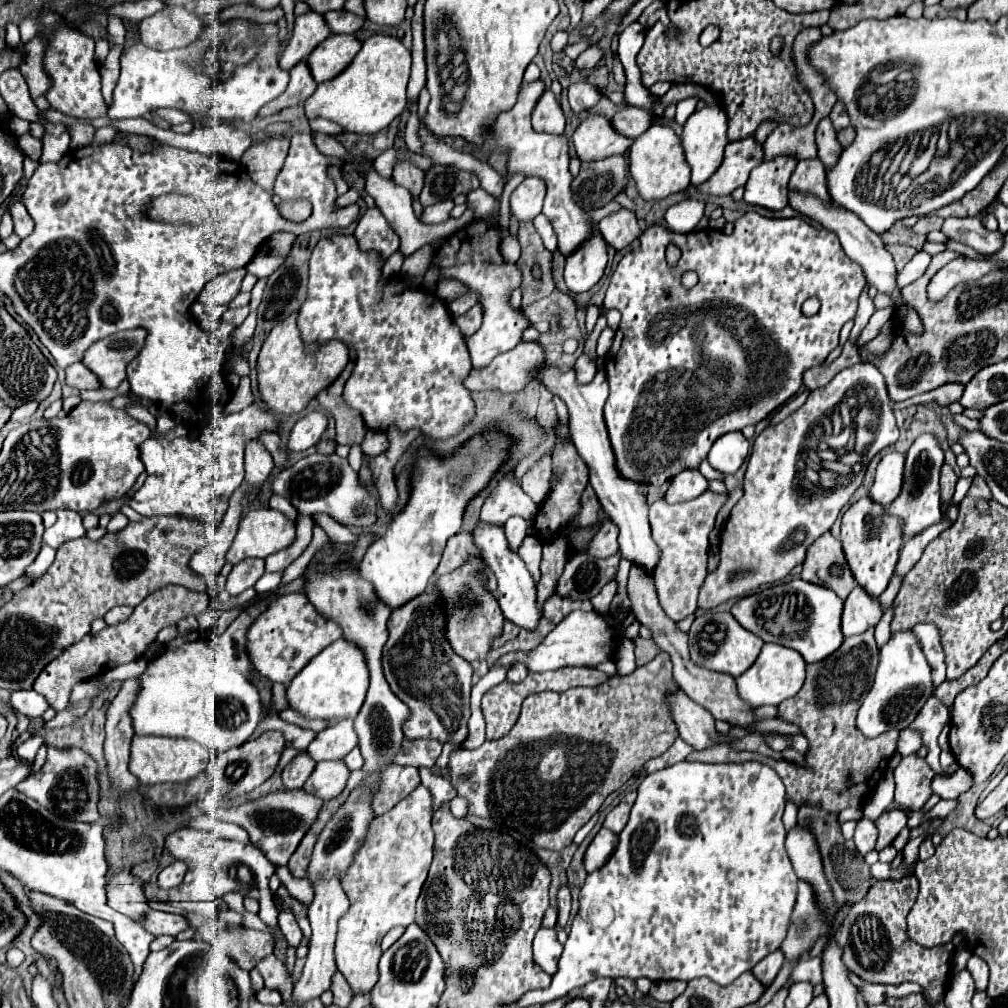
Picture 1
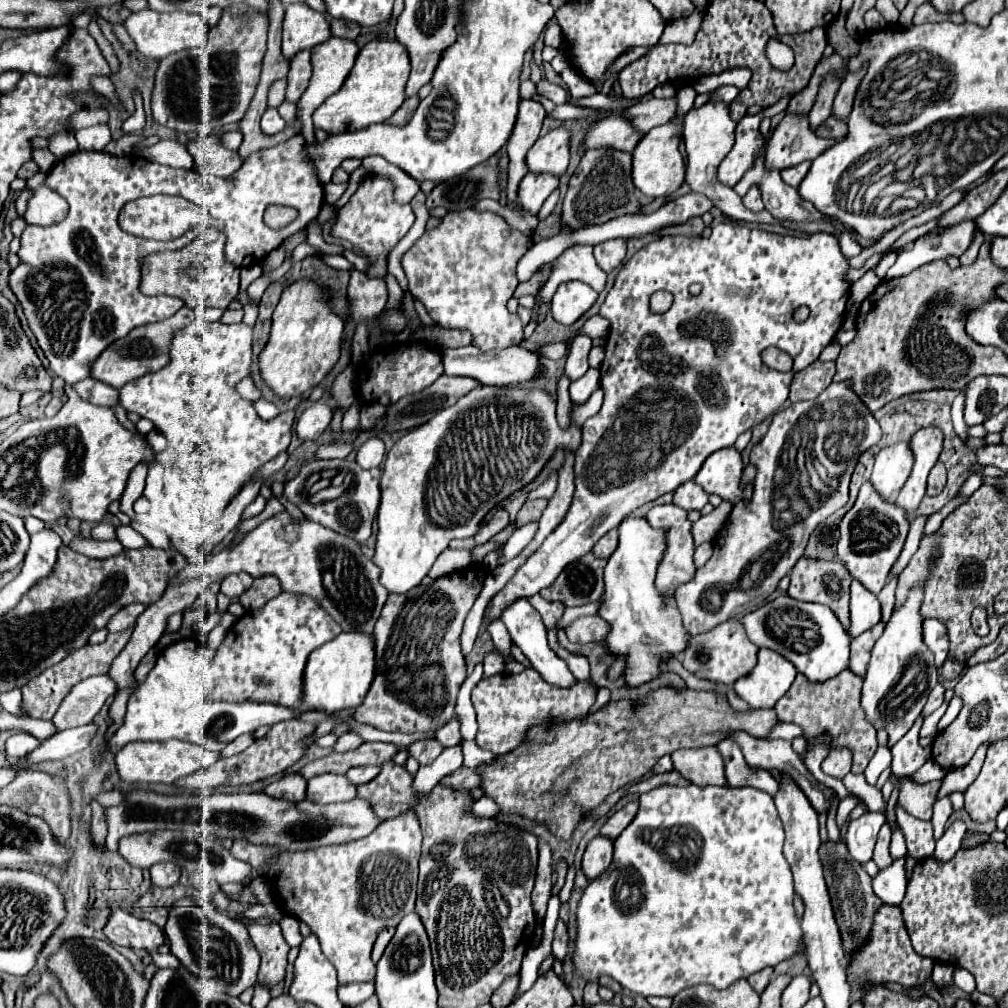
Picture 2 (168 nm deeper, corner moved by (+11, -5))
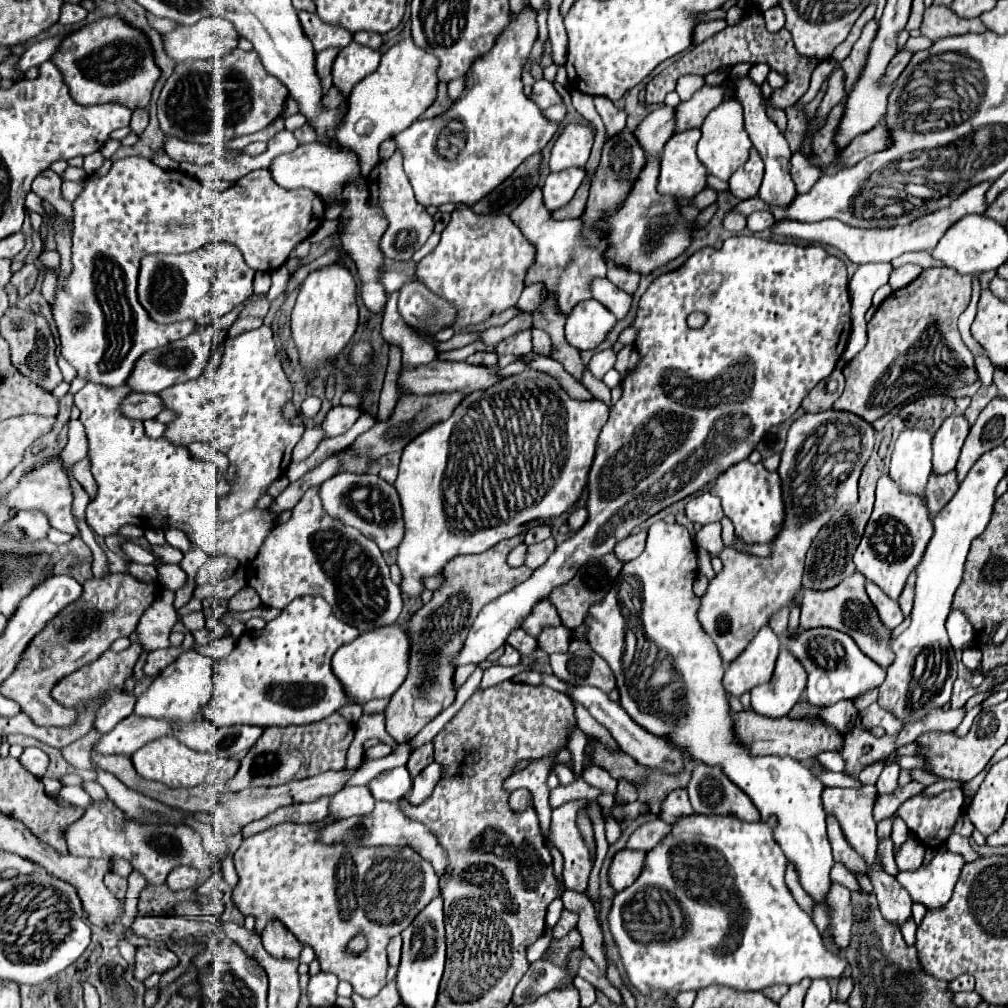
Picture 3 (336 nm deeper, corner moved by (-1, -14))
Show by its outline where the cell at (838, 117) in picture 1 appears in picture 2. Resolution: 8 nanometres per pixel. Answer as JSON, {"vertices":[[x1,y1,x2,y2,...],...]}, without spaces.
{"vertices":[[863,63,863,67,861,67,859,71,849,71,849,73,847,73,847,77,845,77,845,81,843,81,837,97,835,97,833,115,843,117,843,119,849,117,849,113,851,113,851,109,853,109,855,93,857,93,857,89,859,89,865,73,867,73,867,65,869,65,869,63]]}

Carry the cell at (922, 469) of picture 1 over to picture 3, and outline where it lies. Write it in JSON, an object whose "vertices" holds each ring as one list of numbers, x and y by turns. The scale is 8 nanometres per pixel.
{"vertices":[[951,416,941,424,933,436,933,474,941,476,955,468,967,432,969,424,963,416]]}

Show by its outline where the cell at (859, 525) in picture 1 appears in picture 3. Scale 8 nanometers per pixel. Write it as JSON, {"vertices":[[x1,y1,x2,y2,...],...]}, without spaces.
{"vertices":[[883,474,877,482,875,508,853,556,853,564,857,572,877,584,881,590,885,590,891,600,897,600,907,582,909,572,919,564,931,536,933,522,929,518,927,506,923,504,923,498,903,494,901,488,889,478,889,474]]}

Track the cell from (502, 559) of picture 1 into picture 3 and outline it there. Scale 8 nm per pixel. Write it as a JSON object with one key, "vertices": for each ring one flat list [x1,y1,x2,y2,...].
{"vertices":[[565,682,567,690,569,690,569,696,579,702,581,706,585,706,589,710,589,714,601,722,609,732,611,736,619,742,621,750,625,754,629,754,631,758,635,758,639,764,643,766,653,766,653,768,661,768,663,772,667,774,673,774,673,772,679,772,683,762,681,762,681,754,673,748,667,746,667,742,661,738,661,736,653,736,651,732,647,732,645,728,641,728,637,722,631,720,631,716,621,708,621,704,609,700,609,696,605,692,601,692,599,688,593,688,593,686,575,686,571,682]]}

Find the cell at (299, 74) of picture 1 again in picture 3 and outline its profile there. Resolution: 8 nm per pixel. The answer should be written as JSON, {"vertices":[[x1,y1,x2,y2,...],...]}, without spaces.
{"vertices":[[329,48,329,50,323,50,317,54,315,58,315,70,317,70,317,76,321,80,321,86,323,86,323,92,327,92,333,84,331,84,331,64,337,56,337,48]]}

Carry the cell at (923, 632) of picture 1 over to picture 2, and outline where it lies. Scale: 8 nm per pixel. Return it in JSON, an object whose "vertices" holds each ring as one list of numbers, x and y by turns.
{"vertices":[[925,619,923,623,923,635,927,647,935,653,935,663,937,667,943,665,947,653,949,653,949,637,947,637,947,627,939,619]]}

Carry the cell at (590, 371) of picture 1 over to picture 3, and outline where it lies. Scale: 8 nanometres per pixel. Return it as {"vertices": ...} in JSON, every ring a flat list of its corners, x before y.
{"vertices":[[609,348,609,350,601,350,601,352,595,352,591,362,589,362,589,372,595,376,595,378,603,378,607,370,611,370,615,364,615,352]]}

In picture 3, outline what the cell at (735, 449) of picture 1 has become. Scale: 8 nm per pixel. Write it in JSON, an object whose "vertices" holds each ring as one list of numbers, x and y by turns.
{"vertices":[[743,460,731,468,727,468,717,480,715,486,709,490,713,496,721,498,721,506,725,516,731,518,735,526,735,534,741,536,745,542,763,542,769,544,783,520,783,498,781,498,781,480,777,472,767,472,763,464,751,464]]}

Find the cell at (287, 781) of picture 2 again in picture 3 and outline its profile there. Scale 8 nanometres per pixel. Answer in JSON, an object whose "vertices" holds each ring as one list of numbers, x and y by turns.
{"vertices":[[329,798,315,800,315,802,309,802,309,804,291,804,291,806,285,806,285,808,277,808,269,816,247,824,243,828,243,836,247,838,247,836,251,836,255,832,263,832,263,830,267,830,271,826,277,826,281,822,295,822,295,824,319,822,319,820,327,818,327,814,329,814,327,804,329,804]]}

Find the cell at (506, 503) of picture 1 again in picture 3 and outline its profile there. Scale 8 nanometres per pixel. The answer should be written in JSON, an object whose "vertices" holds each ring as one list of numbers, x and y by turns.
{"vertices":[[515,536,503,540,501,544,495,544,483,554,453,558,443,570,445,584,437,592,433,592,429,604,423,604,423,608,409,618,409,674,383,710,387,732,395,738,397,744,411,740,423,726,427,726,437,714,441,714,455,702,457,688,453,686,453,672,457,666,453,664,453,656,457,656,461,644,465,644,465,636,473,626,477,612,487,602,493,602,497,596,509,592,531,574,529,568,509,568,505,562,507,554,517,544,519,538]]}

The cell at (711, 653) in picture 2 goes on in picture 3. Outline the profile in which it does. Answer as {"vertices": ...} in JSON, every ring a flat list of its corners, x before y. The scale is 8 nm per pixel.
{"vertices":[[769,626,761,628,745,652,741,652,737,660,729,662,723,676,723,688,733,696,741,696,753,686,765,684,773,676,779,648,781,644,777,634]]}

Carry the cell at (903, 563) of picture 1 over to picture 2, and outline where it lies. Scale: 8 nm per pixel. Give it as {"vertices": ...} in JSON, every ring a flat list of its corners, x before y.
{"vertices":[[977,473,977,475,971,475,971,477,967,479,967,483,961,487,959,495,961,495,961,497,965,497,965,495,973,495,973,493,983,485,983,479,985,479,985,477,979,475,979,473]]}

